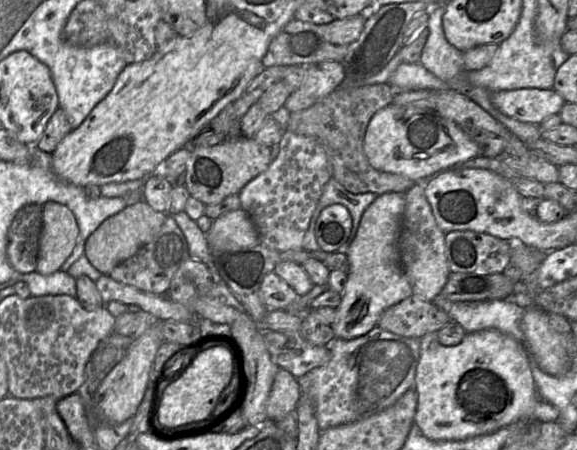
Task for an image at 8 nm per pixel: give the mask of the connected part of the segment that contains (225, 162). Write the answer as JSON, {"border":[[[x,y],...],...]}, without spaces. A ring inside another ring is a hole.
{"border":[[[254,138],[247,140],[225,139],[213,146],[191,148],[186,163],[185,186],[190,195],[205,205],[215,205],[226,197],[239,194],[253,178],[266,171],[272,162],[271,147],[258,143]]]}

